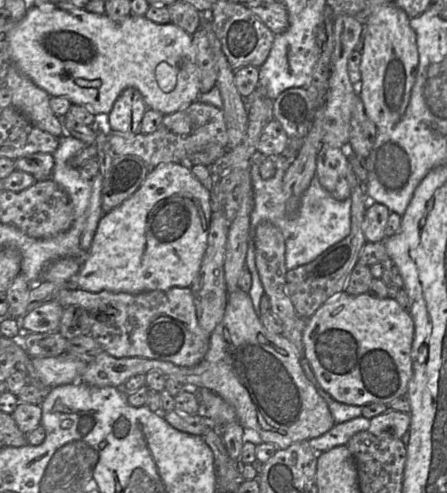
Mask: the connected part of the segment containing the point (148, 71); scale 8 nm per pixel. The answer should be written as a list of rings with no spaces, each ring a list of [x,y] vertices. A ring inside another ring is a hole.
[[[73,5],[29,6],[25,16],[13,24],[7,32],[11,61],[28,76],[38,87],[51,97],[65,97],[72,104],[88,107],[95,115],[109,114],[121,92],[129,87],[138,89],[148,108],[163,115],[174,113],[195,102],[200,91],[200,71],[196,62],[196,48],[192,36],[181,27],[173,24],[158,24],[146,17],[130,14],[113,20],[104,14],[90,13],[84,8]],[[181,57],[188,58],[188,64],[177,73],[177,82],[173,90],[164,92],[155,77],[155,68],[161,62],[167,62],[176,68]]]

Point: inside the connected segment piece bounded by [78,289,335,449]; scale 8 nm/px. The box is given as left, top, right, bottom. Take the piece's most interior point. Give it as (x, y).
(258, 373)

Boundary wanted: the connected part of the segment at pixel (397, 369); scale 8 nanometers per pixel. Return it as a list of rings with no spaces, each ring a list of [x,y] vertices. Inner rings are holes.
[[[344,291],[338,294],[330,301],[322,304],[311,316],[306,320],[302,331],[302,342],[304,356],[308,360],[311,369],[322,387],[331,397],[341,403],[364,406],[371,403],[381,403],[389,405],[394,399],[407,395],[408,384],[413,376],[413,362],[411,357],[412,342],[414,338],[414,322],[407,311],[405,311],[399,303],[390,297],[375,298],[369,293],[351,295]]]

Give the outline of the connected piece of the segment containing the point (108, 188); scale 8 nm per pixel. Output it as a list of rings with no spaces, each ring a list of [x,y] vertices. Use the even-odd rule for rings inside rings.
[[[116,155],[103,178],[101,207],[103,213],[120,206],[141,186],[150,168],[138,156]]]

